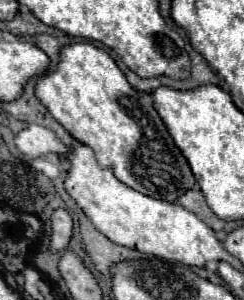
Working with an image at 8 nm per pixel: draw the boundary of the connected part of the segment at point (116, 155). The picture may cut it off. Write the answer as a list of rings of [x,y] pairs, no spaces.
[[[91,42],[61,48],[59,64],[39,76],[35,96],[75,140],[91,146],[97,164],[109,168],[123,184],[167,202],[175,202],[183,192],[195,188],[191,168],[155,112],[151,96],[137,92],[127,82],[105,48]]]

